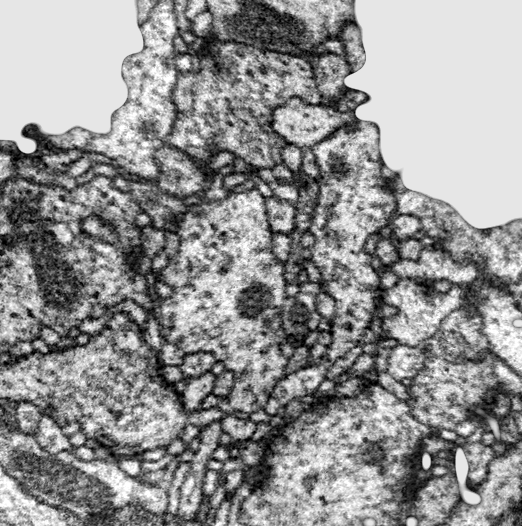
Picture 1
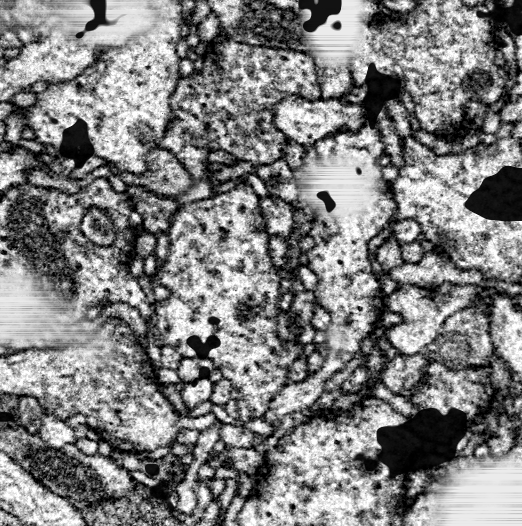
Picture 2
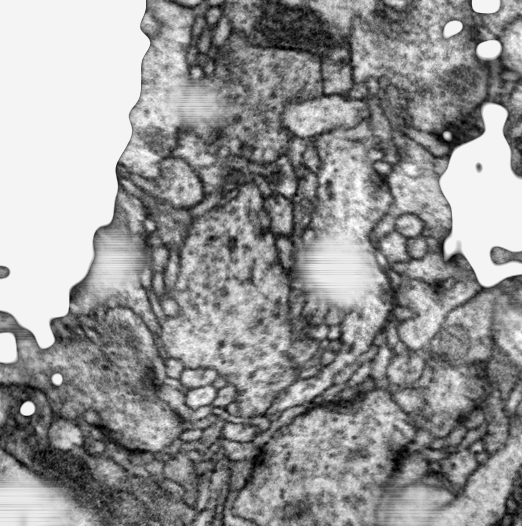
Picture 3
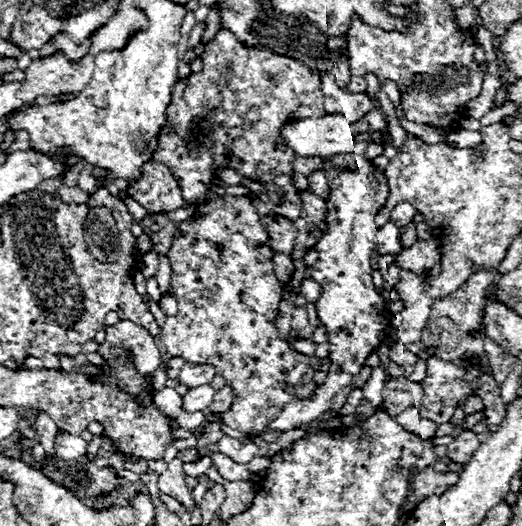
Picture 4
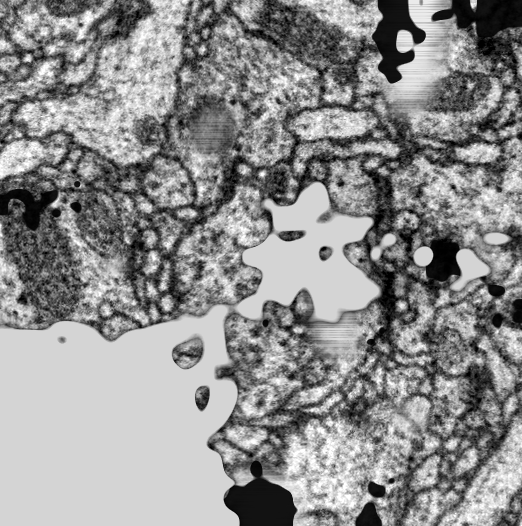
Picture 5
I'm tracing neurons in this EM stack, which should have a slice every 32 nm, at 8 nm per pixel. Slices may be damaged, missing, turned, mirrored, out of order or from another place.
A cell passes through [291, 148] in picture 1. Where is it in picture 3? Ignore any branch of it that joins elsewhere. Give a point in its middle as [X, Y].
[296, 148]

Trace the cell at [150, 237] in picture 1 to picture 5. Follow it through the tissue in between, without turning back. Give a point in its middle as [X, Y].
[153, 258]

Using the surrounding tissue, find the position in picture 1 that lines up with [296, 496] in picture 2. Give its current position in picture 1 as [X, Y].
[299, 486]

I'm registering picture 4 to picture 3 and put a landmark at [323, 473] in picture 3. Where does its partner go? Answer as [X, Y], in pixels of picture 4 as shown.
[337, 507]

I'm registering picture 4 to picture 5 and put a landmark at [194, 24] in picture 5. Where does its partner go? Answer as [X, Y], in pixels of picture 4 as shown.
[188, 38]

